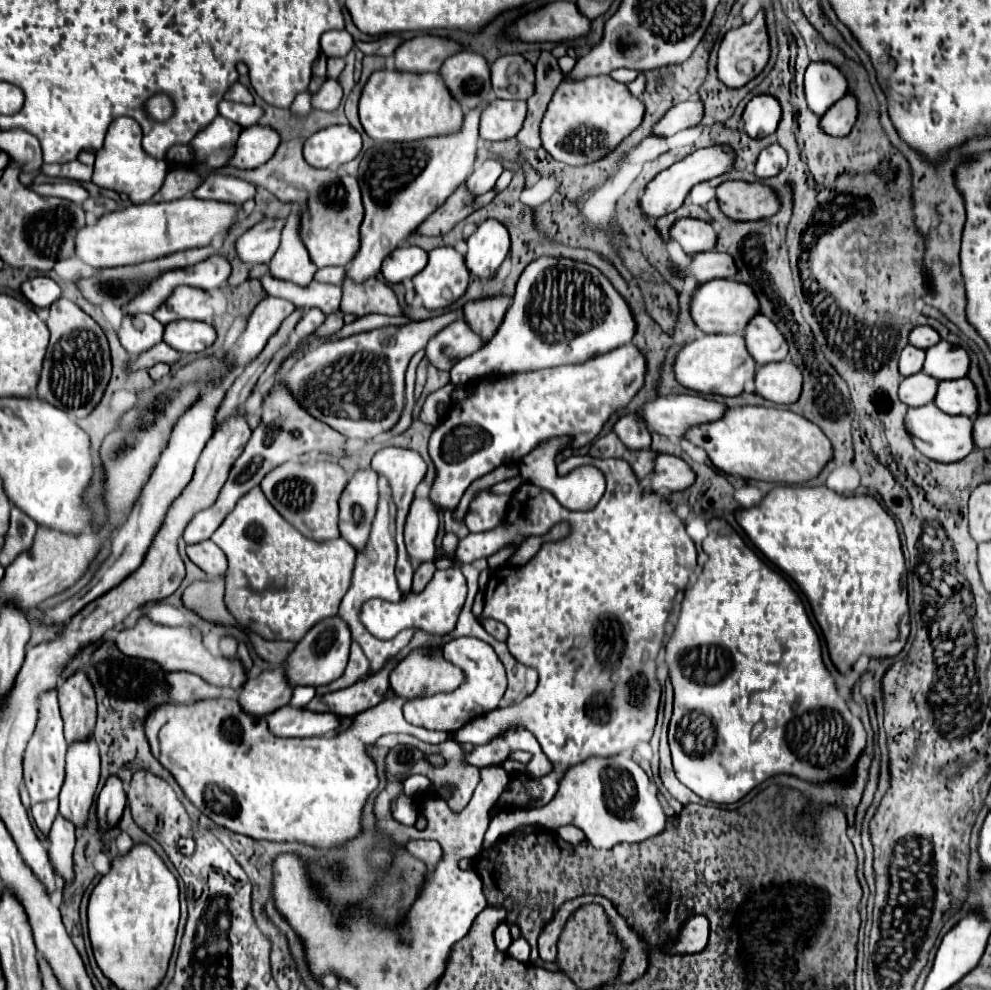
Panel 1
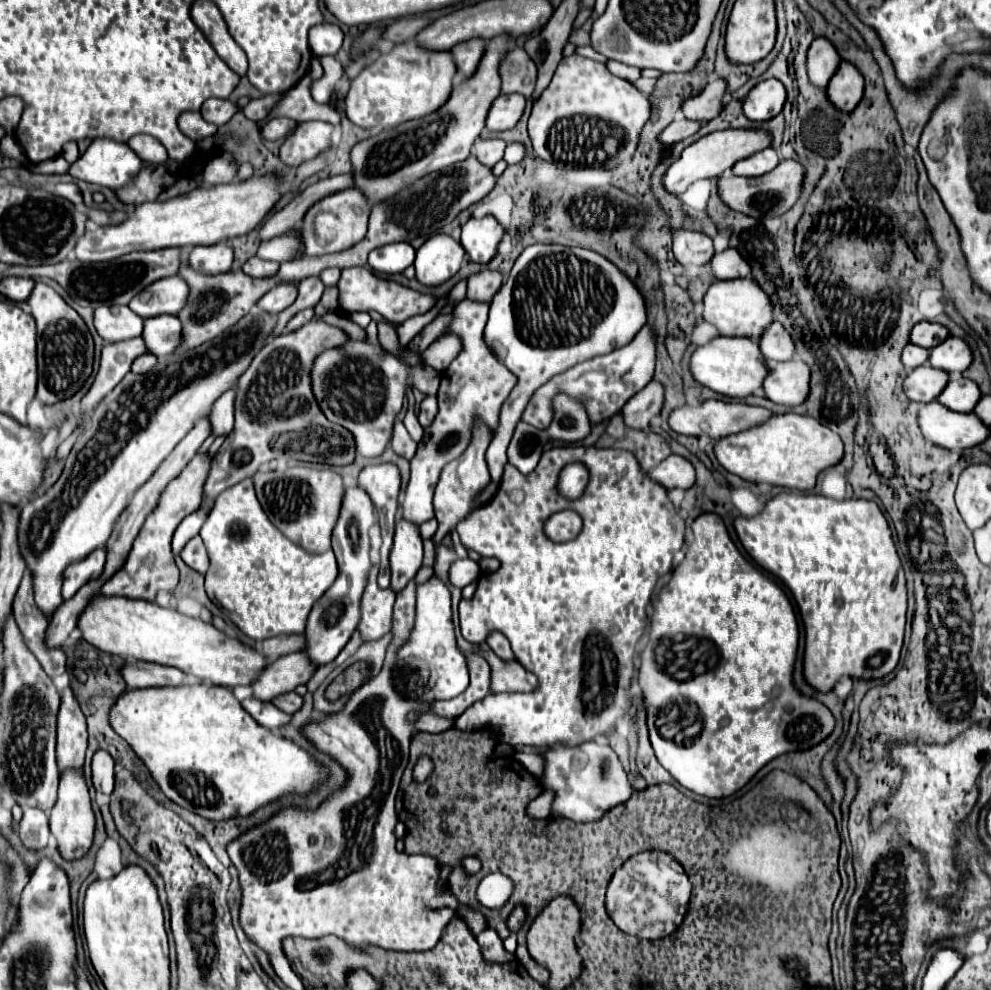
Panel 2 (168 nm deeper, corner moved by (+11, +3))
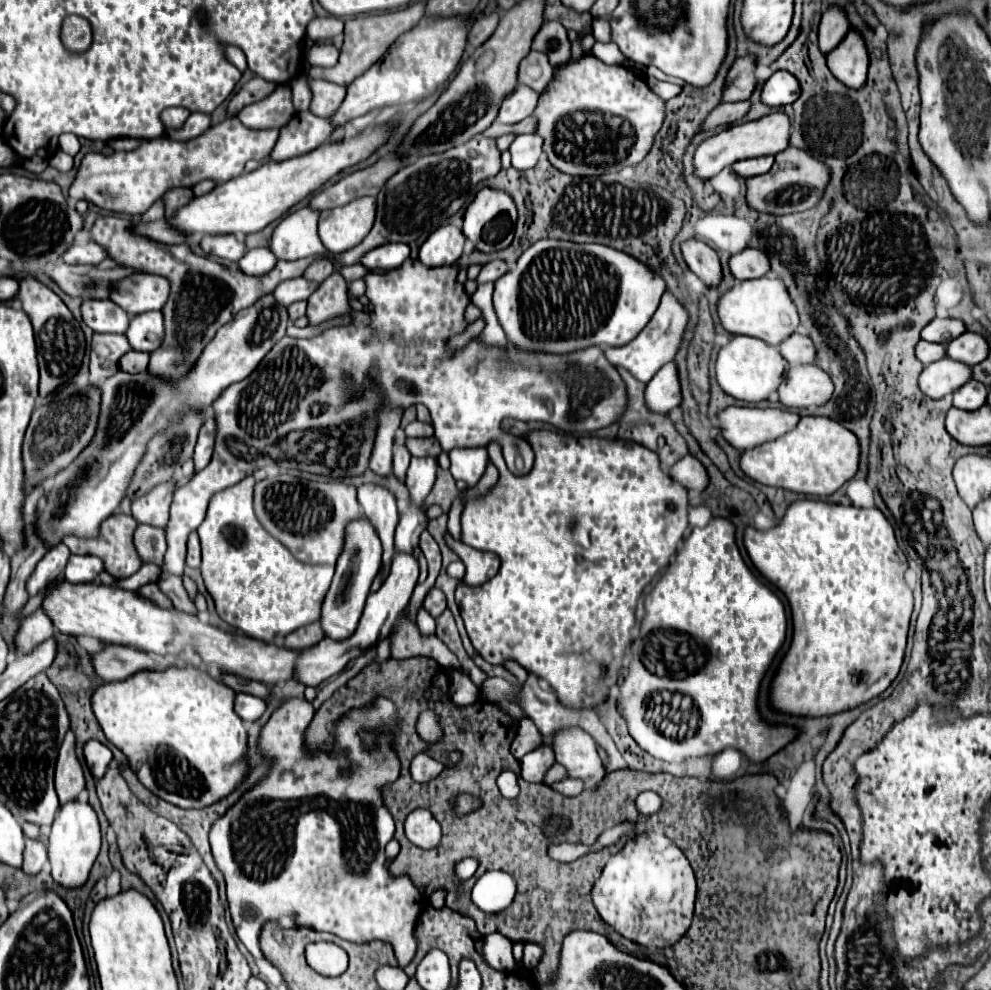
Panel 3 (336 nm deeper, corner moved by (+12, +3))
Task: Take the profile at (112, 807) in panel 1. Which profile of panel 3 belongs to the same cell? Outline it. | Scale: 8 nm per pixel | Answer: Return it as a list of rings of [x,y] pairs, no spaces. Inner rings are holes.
[[[88,740],[84,744],[84,760],[86,760],[86,766],[90,766],[90,772],[100,778],[106,772],[108,762],[112,760],[112,752],[102,742]]]

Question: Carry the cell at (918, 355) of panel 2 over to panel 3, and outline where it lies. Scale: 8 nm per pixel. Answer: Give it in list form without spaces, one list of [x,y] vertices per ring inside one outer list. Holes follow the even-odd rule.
[[[920,340],[918,346],[916,346],[916,356],[918,356],[918,360],[920,360],[924,366],[928,366],[928,364],[940,360],[942,356],[946,356],[946,346]]]

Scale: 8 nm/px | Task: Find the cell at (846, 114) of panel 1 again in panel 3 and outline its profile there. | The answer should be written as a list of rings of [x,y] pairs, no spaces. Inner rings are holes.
[[[856,28],[844,36],[836,50],[826,54],[828,68],[848,88],[860,88],[866,82],[868,50],[862,34]]]

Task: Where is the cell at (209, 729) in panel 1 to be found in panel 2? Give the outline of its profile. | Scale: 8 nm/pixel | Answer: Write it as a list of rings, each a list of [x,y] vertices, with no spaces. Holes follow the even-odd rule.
[[[203,684],[125,692],[125,696],[119,696],[109,716],[113,730],[129,742],[133,752],[149,768],[163,794],[175,804],[207,820],[251,816],[257,808],[263,808],[265,804],[271,804],[287,794],[311,796],[329,778],[329,770],[319,764],[305,748],[257,724],[225,686]]]

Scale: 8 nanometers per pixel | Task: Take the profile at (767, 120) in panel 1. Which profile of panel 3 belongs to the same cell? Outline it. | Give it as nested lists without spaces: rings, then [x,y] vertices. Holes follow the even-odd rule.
[[[778,70],[770,76],[770,80],[764,84],[762,100],[768,106],[786,106],[792,104],[800,96],[798,80],[786,70]]]

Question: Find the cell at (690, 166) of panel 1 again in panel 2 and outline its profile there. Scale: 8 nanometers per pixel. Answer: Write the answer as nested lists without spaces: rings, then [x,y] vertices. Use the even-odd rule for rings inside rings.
[[[723,130],[723,132],[711,132],[703,138],[699,138],[697,142],[693,142],[691,146],[687,146],[681,156],[669,166],[669,170],[663,174],[661,184],[663,188],[673,194],[673,196],[681,196],[689,184],[693,184],[695,180],[701,178],[715,178],[717,174],[721,174],[723,170],[731,168],[735,162],[749,158],[751,154],[763,150],[771,146],[769,136],[763,130]]]

